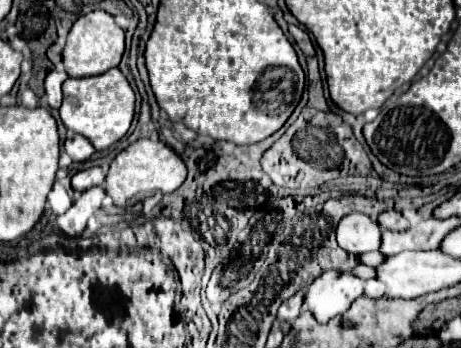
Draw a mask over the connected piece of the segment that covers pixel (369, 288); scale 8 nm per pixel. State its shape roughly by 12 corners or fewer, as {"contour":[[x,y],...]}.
{"contour":[[368,279],[364,296],[381,298],[385,286],[376,279]]}

